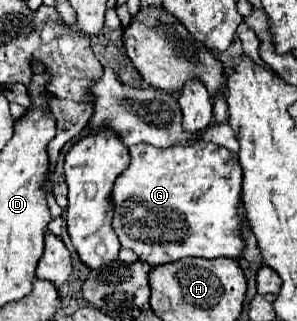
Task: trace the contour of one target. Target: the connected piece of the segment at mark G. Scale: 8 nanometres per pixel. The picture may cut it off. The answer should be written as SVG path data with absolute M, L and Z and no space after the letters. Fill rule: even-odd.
M204 140L196 142L194 146L174 146L168 150L158 150L150 144L138 144L130 148L130 156L130 166L116 178L112 188L114 230L124 248L134 250L138 258L150 266L176 262L186 256L240 258L244 240L236 208L242 190L242 170L226 148Z

